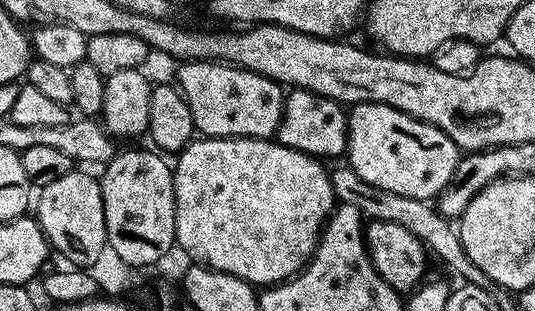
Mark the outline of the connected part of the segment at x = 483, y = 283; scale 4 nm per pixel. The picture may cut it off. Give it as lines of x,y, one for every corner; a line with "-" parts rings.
350,166
330,169
331,185
335,191
336,201
340,204
357,206
361,214
368,220
380,220
381,222
397,222
397,226
405,226
409,234
413,234
427,248
432,257
435,256
464,284
472,284
478,288
490,289
491,280
465,254
465,246
459,237
458,227
448,217
443,216
434,203
418,200
417,198
405,198
405,194
392,194
389,190
381,190
377,186
369,186
365,178
356,174

